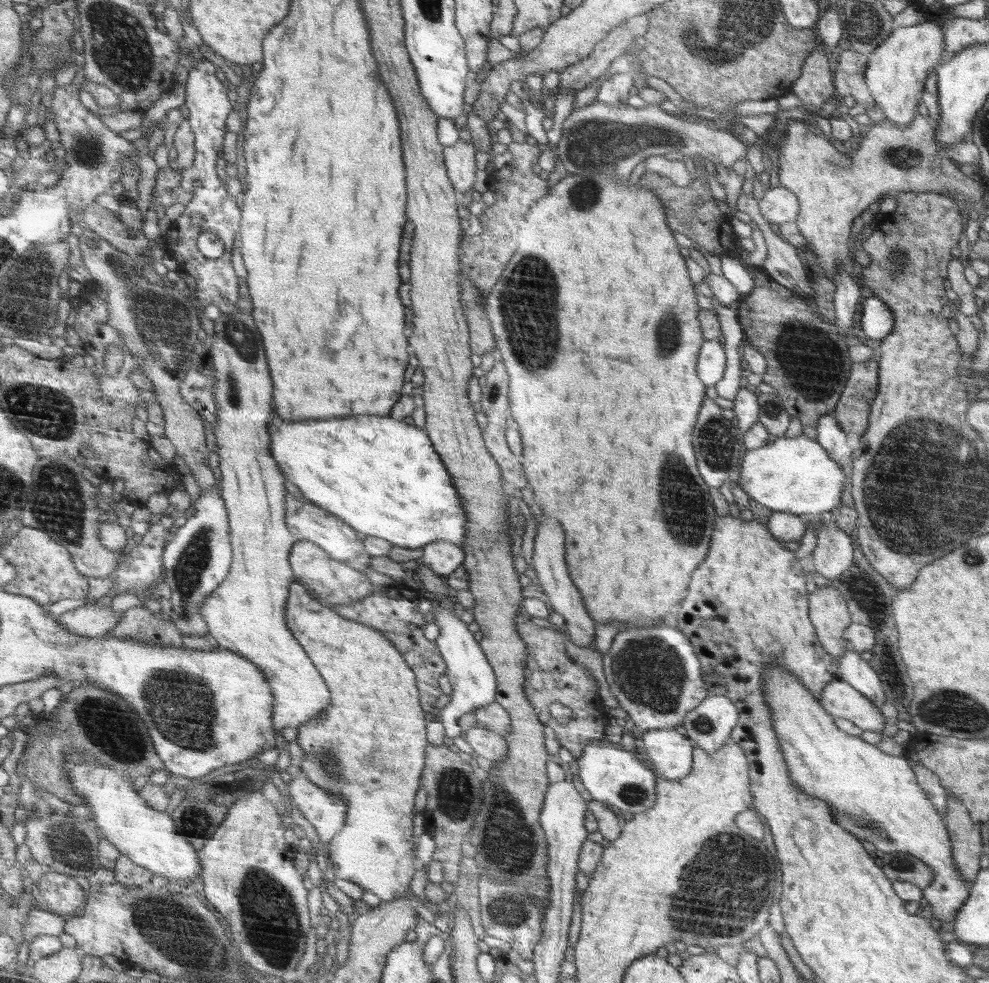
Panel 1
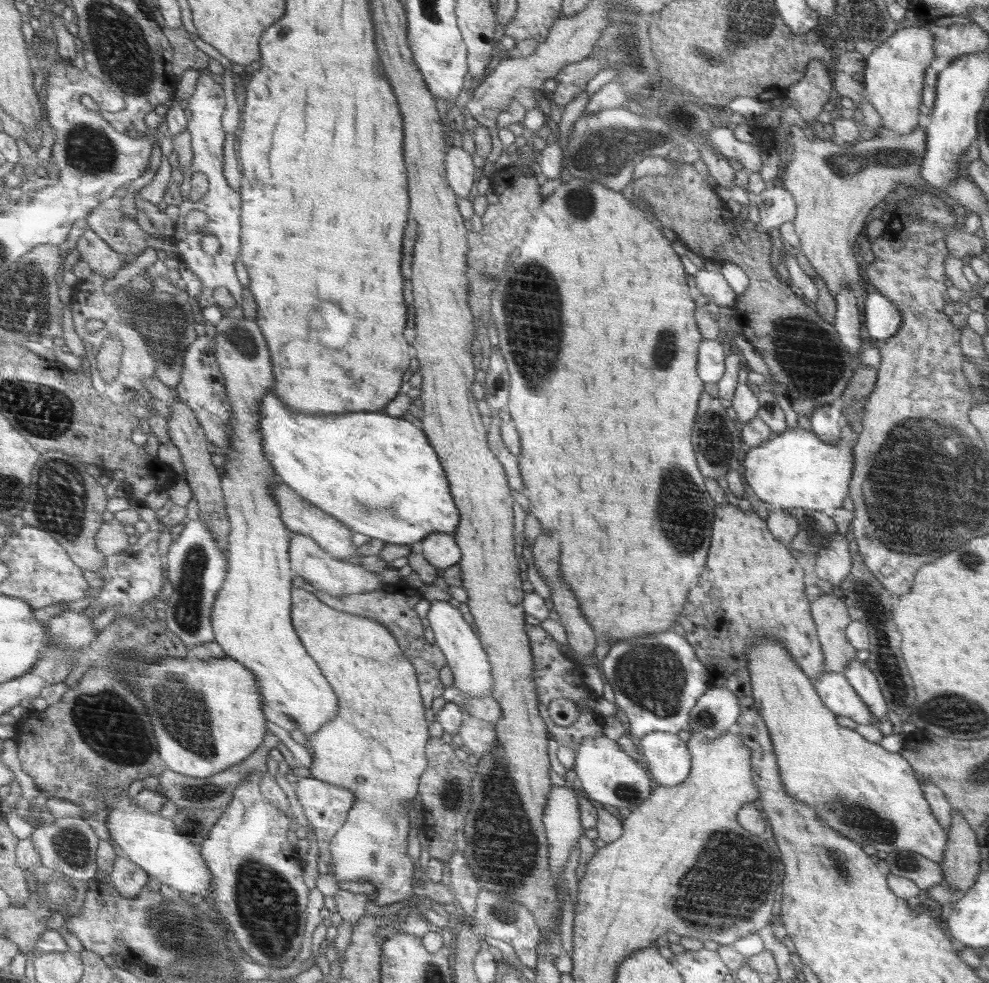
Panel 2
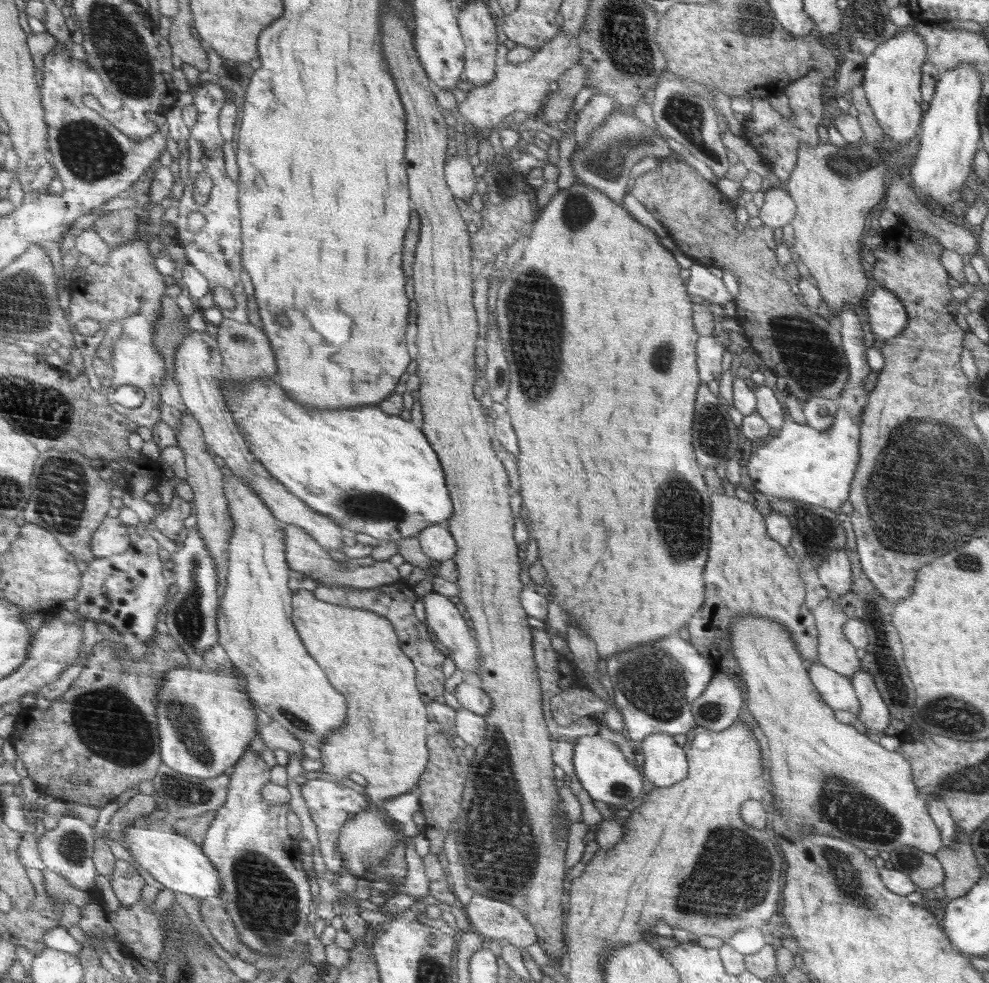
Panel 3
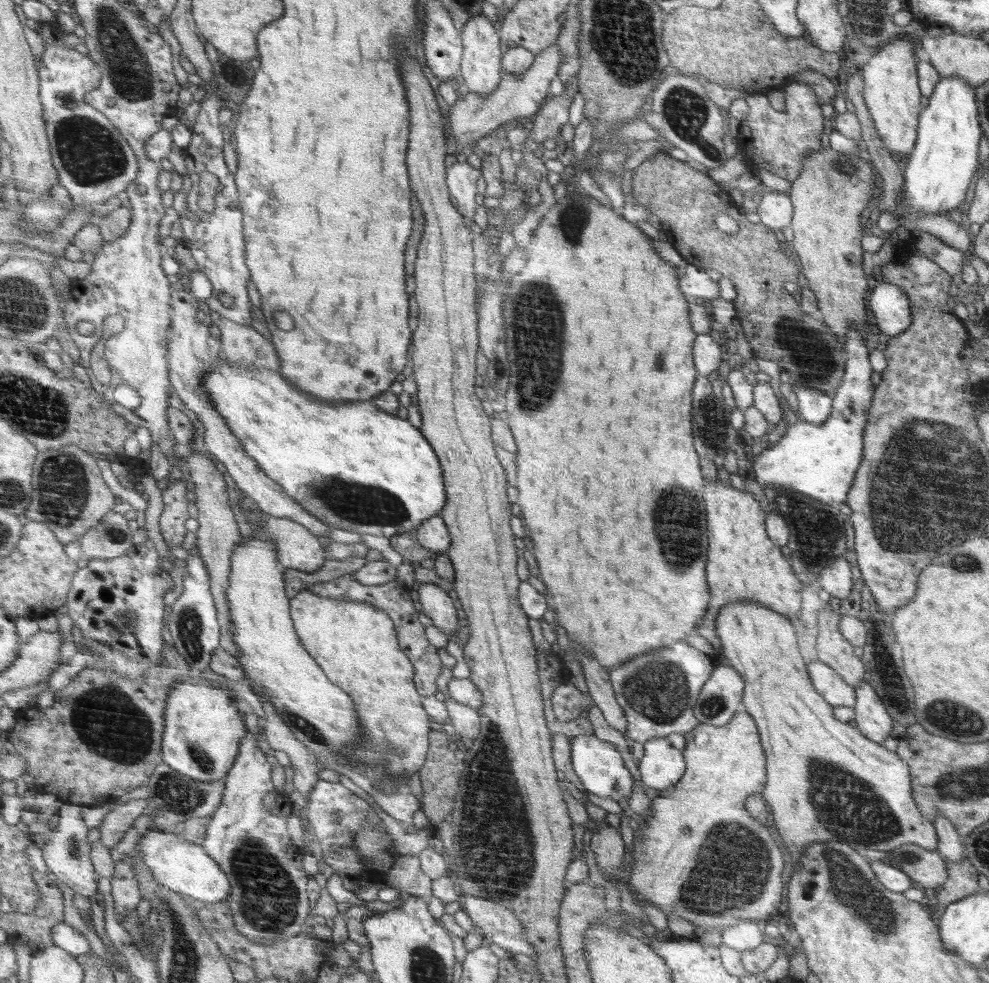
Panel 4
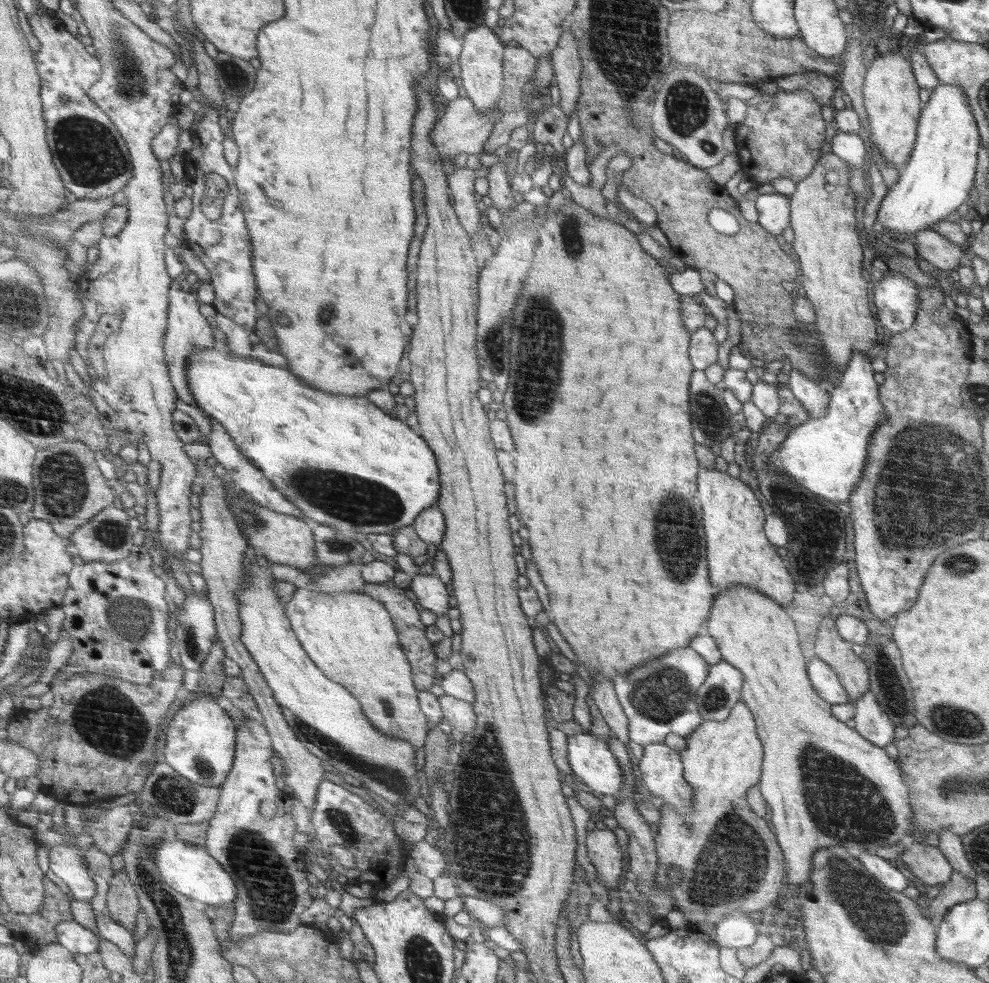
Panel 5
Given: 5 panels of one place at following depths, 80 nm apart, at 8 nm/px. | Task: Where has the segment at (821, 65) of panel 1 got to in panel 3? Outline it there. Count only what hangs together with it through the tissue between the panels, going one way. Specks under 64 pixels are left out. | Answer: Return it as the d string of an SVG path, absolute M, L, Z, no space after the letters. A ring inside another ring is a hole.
M810 71L802 78L795 80L785 88L785 95L789 98L790 110L794 112L794 119L782 116L774 106L770 104L770 99L755 100L755 110L749 118L744 121L746 126L745 139L759 152L764 160L773 169L773 173L782 181L786 182L792 175L794 167L797 166L797 155L800 146L818 144L818 134L816 126L822 120L822 86L824 78L820 76L820 71Z

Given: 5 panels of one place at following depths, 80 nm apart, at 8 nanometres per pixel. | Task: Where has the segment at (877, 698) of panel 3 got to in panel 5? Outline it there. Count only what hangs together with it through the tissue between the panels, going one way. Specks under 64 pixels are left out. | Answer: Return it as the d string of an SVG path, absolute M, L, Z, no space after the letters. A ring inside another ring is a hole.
M866 691L864 695L859 696L854 705L854 729L862 737L884 748L895 742L894 724L884 714L871 691Z

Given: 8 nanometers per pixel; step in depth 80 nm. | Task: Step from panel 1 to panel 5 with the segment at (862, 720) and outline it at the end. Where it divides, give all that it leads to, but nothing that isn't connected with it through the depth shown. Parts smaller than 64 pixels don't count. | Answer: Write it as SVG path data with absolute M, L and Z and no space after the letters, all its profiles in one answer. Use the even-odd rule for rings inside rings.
M813 656L809 662L810 680L813 680L813 687L822 698L833 704L846 704L851 699L846 688L838 682L837 672L826 664L826 661Z

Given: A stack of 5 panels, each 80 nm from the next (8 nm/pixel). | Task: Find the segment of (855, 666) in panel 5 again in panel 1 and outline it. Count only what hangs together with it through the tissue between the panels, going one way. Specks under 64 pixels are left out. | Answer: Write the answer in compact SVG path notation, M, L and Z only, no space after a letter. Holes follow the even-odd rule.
M831 584L810 594L810 620L821 644L836 662L852 650L844 636L852 622L852 614L842 594Z

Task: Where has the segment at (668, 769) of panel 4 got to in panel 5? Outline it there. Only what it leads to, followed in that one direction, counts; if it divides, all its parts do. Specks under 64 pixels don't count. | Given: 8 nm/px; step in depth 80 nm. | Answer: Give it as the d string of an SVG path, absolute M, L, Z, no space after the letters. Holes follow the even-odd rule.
M666 743L647 744L643 749L643 757L635 764L639 766L644 789L651 791L654 796L658 796L666 804L671 804L677 813L687 816L692 806L693 790L685 780L684 764L680 752L674 751Z

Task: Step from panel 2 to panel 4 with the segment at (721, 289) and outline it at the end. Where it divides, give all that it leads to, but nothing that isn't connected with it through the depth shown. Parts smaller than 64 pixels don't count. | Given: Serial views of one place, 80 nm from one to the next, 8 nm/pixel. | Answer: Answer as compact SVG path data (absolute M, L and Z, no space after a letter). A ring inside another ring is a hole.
M689 264L681 278L681 291L693 300L714 300L720 297L718 281L708 276L705 269Z

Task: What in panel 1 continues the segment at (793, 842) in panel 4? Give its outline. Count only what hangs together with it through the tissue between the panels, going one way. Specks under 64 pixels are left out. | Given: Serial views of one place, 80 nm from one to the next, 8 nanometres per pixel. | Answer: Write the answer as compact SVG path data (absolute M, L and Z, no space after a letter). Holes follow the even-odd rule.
M775 664L768 672L765 674L765 685L767 697L769 698L769 703L771 704L771 719L773 720L774 732L777 732L777 737L779 738L779 744L781 745L783 755L786 756L787 765L790 768L791 779L795 782L795 785L802 789L807 795L818 797L820 800L830 800L830 804L834 804L834 816L838 816L838 820L842 820L842 824L846 824L846 828L850 828L850 832L854 832L854 836L862 837L868 842L872 842L877 849L882 850L882 852L907 852L916 858L919 858L924 864L927 864L932 871L933 879L931 883L923 889L923 897L928 900L934 912L934 923L936 923L943 931L947 932L949 927L954 922L954 918L957 912L965 904L966 899L969 895L969 890L971 884L965 881L965 878L961 875L958 870L957 864L954 862L952 856L951 840L949 839L949 834L945 825L944 818L940 816L935 804L926 796L925 790L917 783L916 773L913 771L912 764L905 757L894 757L886 753L882 753L876 745L866 743L860 738L859 733L852 736L848 733L842 732L838 729L836 722L833 720L833 716L822 708L820 701L813 696L801 680L797 679L795 674L790 674L785 668L781 667L781 664Z

